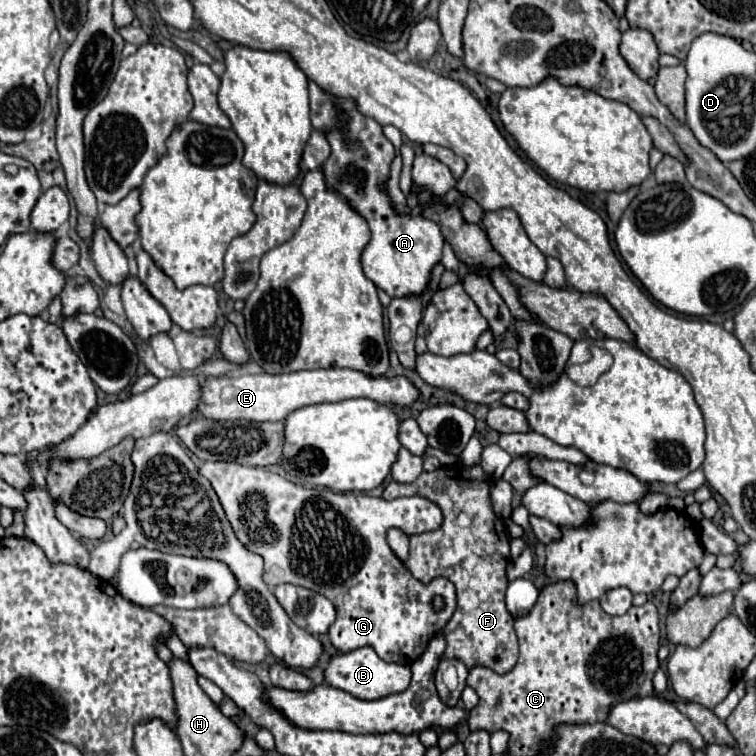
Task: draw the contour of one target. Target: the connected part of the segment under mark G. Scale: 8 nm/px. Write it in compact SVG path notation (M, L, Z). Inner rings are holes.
M227 461L203 463L199 473L211 481L237 539L265 559L265 583L269 587L283 583L299 585L325 595L335 605L337 619L329 627L329 639L337 651L347 653L359 647L371 647L383 661L411 665L423 655L431 637L435 637L453 617L457 607L453 583L444 577L437 577L427 585L417 581L391 551L385 537L387 529L391 527L399 527L407 535L437 529L443 517L439 507L429 499L415 495L385 501L365 493L333 493L321 487L303 487L291 483L281 475L265 471L263 467ZM435 595L445 599L445 607L441 611L433 609Z

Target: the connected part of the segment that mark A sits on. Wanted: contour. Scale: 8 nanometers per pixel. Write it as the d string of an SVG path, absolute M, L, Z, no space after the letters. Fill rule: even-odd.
M337 99L337 105L343 111L347 131L341 133L333 129L325 133L331 143L331 157L325 161L323 171L327 185L339 191L349 201L349 205L367 219L371 227L371 241L361 255L363 273L389 297L421 295L431 281L433 267L441 261L441 249L443 249L441 229L437 223L423 219L421 215L417 217L395 215L387 191L379 187L389 179L389 165L395 157L391 141L383 135L381 125L375 119L365 117L355 109L355 103L351 99ZM345 135L351 135L355 141L361 143L361 147L347 149Z

